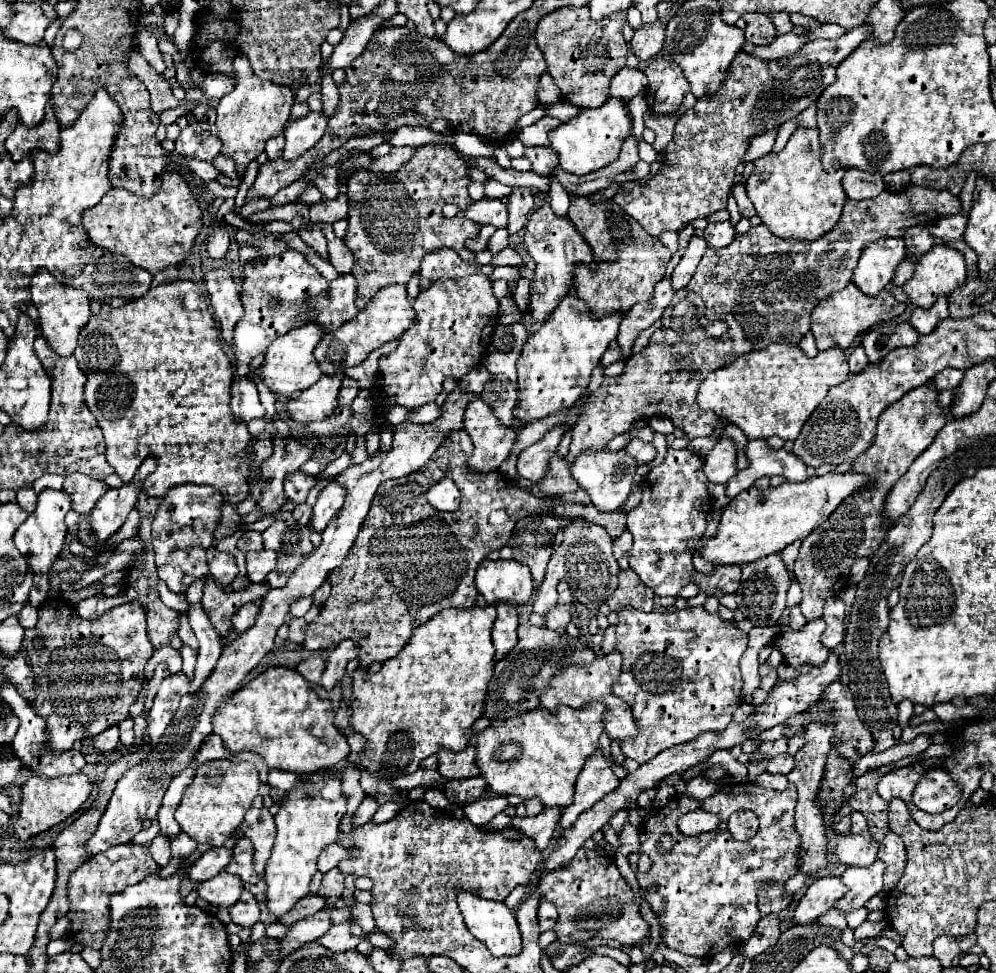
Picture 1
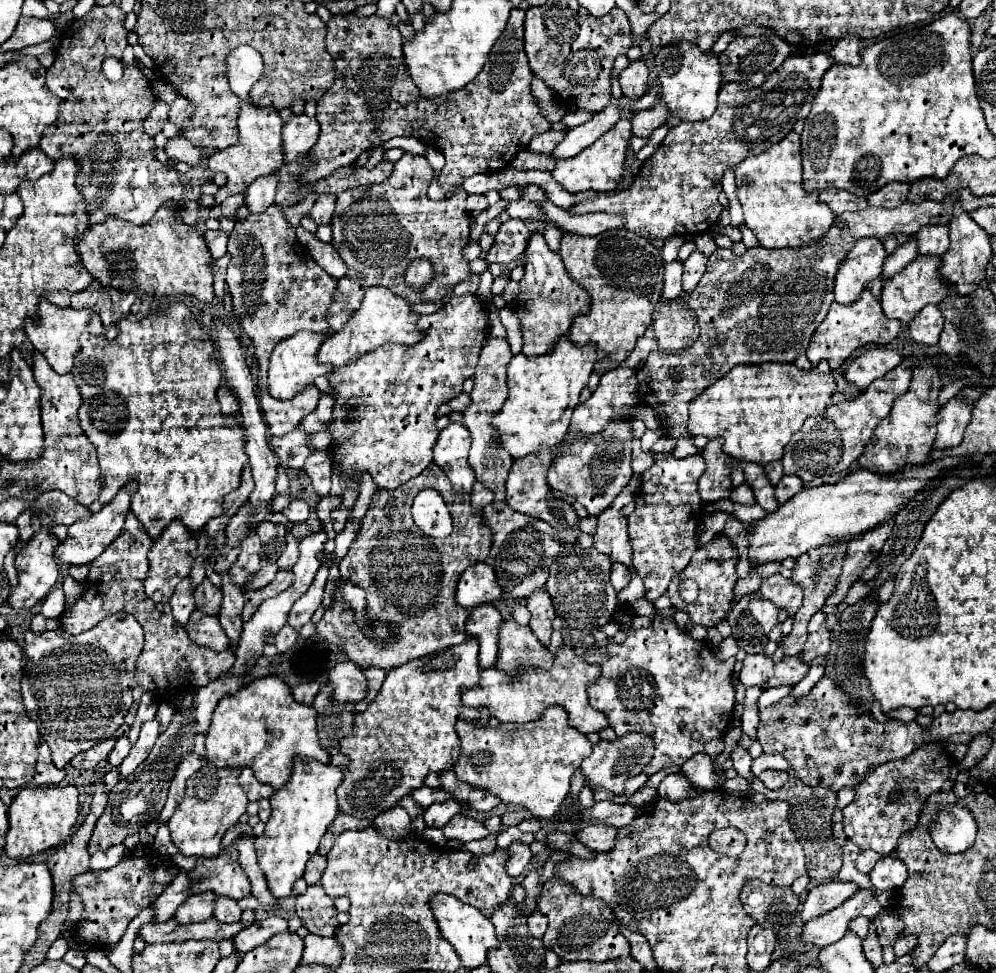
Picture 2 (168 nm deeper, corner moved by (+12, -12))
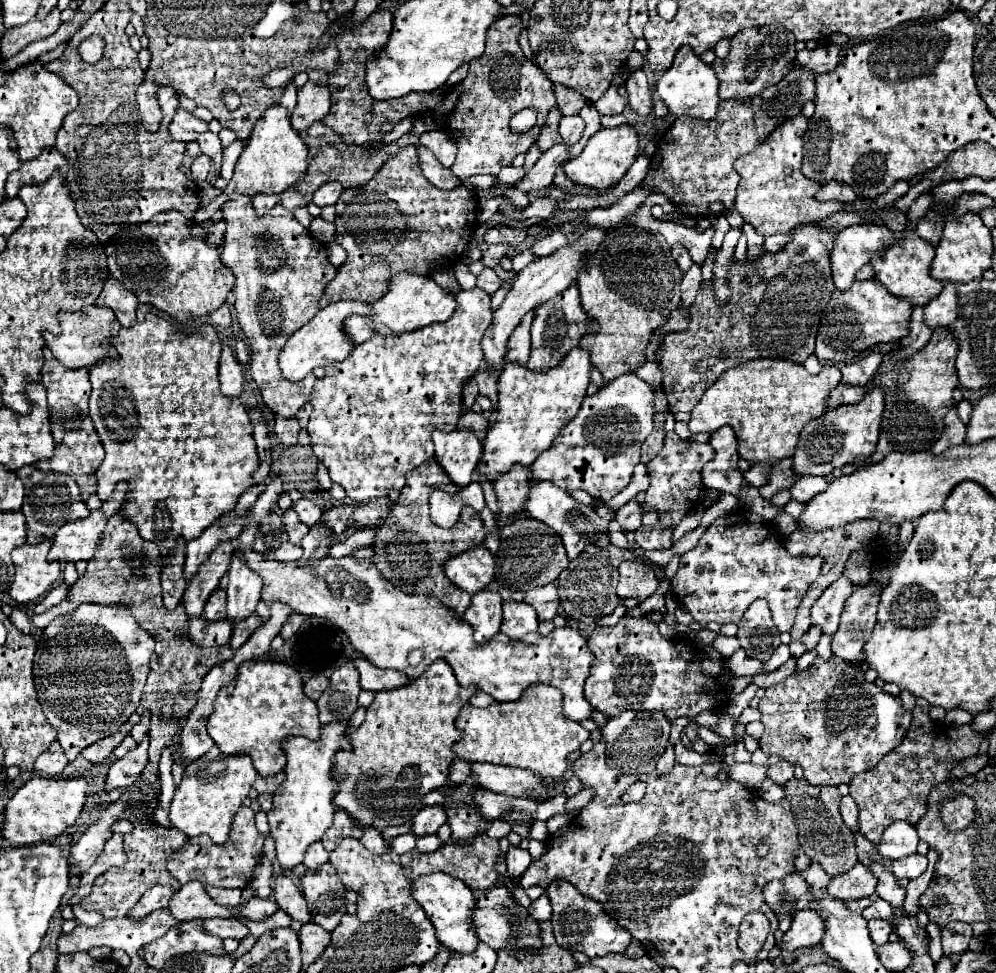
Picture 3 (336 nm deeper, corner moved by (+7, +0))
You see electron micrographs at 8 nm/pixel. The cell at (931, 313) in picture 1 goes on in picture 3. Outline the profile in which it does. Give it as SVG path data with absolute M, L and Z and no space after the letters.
M946 283L942 293L936 299L930 299L924 305L924 323L932 329L948 327L958 317L958 301L954 283Z

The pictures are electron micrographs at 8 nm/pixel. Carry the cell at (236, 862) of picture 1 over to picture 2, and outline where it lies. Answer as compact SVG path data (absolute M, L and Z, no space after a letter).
M235 845L223 849L217 859L197 859L195 869L187 873L191 879L191 893L213 891L215 895L225 895L231 899L241 899L249 895L249 879L239 865Z

